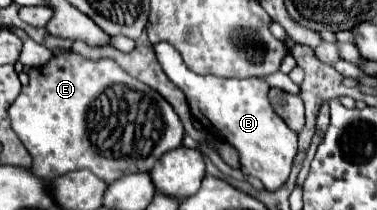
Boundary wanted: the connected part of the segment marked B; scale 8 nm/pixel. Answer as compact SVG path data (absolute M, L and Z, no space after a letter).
M168 42L154 46L158 62L166 76L184 92L192 116L214 138L222 138L240 152L240 170L258 178L266 190L278 190L290 176L292 160L298 152L298 134L272 110L268 102L268 84L260 78L218 78L200 76L184 66L182 56Z

